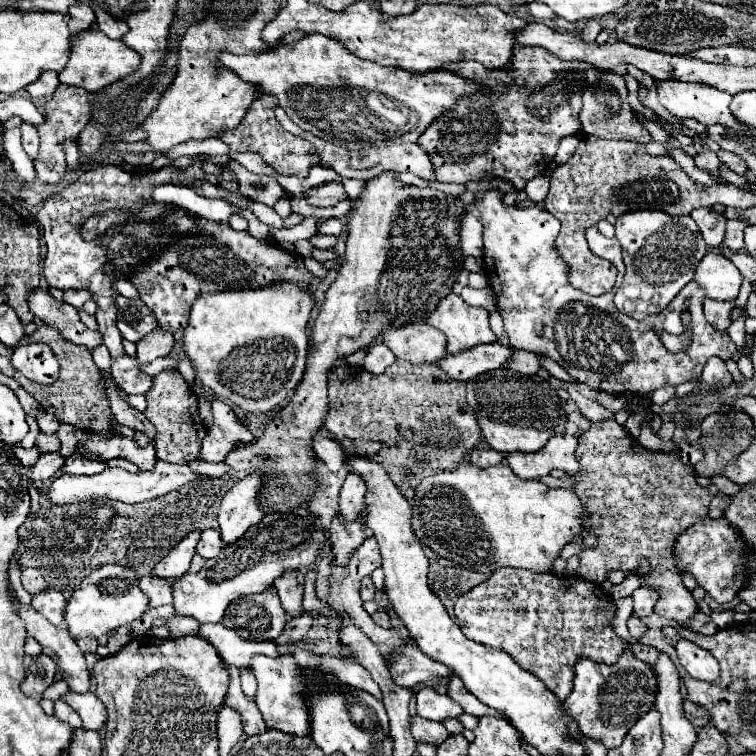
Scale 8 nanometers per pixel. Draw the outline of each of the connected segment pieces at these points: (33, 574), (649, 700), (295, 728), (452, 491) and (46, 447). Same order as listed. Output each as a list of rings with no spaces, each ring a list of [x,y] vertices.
[[[23,568],[23,570],[21,570],[21,582],[23,582],[23,588],[25,588],[31,596],[35,596],[35,592],[43,592],[43,590],[49,588],[47,582],[43,580],[41,572],[35,570],[35,568]]]
[[[623,652],[617,664],[597,664],[587,658],[581,658],[575,664],[575,680],[573,690],[567,696],[565,712],[577,720],[581,734],[599,740],[605,748],[617,748],[629,728],[653,708],[655,702],[655,688],[657,680],[649,664],[637,660],[633,652]]]
[[[257,654],[251,658],[247,668],[257,678],[255,704],[261,710],[265,724],[285,734],[309,736],[309,708],[305,708],[305,678],[303,678],[305,668],[297,664],[293,654],[283,654],[277,658]]]
[[[463,462],[453,472],[425,476],[413,498],[417,538],[441,558],[487,574],[507,566],[551,572],[553,560],[579,536],[587,516],[575,492],[549,488],[539,480],[521,480],[507,464],[481,470]]]
[[[39,434],[39,438],[37,438],[37,446],[39,446],[39,450],[41,452],[57,452],[59,450],[59,438],[57,438],[57,434]]]

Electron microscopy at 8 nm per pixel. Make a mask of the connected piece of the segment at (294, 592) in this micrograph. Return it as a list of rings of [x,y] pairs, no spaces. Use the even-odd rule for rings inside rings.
[[[285,570],[279,578],[275,578],[275,588],[279,592],[281,604],[289,616],[301,614],[301,594],[303,594],[305,574],[301,570]]]

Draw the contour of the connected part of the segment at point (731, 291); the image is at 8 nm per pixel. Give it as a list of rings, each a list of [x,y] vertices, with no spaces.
[[[707,252],[697,266],[695,282],[703,288],[707,298],[727,302],[737,298],[743,276],[729,258],[717,252]]]

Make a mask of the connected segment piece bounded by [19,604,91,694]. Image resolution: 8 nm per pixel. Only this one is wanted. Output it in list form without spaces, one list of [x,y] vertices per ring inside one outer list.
[[[21,604],[19,616],[25,622],[27,634],[33,636],[41,646],[47,646],[57,652],[59,656],[59,670],[63,674],[63,680],[69,684],[69,688],[77,694],[85,694],[91,690],[91,674],[85,664],[83,652],[75,644],[75,640],[69,636],[65,628],[53,626],[45,616],[35,612],[31,606]]]

